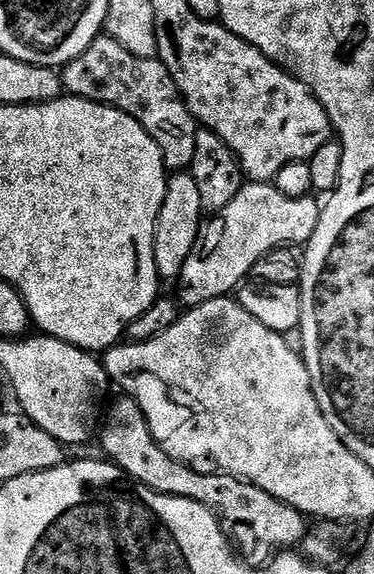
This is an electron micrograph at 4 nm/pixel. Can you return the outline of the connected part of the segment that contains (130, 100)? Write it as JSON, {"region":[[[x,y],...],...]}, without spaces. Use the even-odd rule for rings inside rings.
{"region":[[[102,36],[96,38],[75,60],[60,71],[61,84],[66,95],[113,106],[124,114],[130,114],[136,122],[159,144],[169,172],[185,172],[195,160],[195,136],[199,123],[185,106],[185,99],[177,91],[171,72],[158,57],[140,58],[135,52],[127,52],[119,40]]]}

